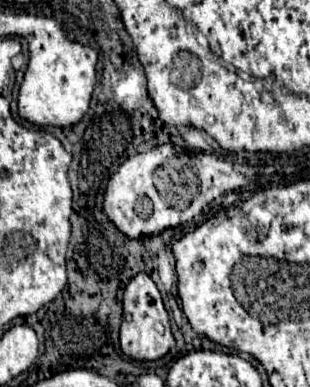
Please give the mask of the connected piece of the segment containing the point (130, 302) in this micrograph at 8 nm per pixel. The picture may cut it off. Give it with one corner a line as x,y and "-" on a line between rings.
137,273
123,295
123,323
121,323
121,351
133,359
157,361
171,351
175,337
171,333
169,315
165,311
161,293
147,273

